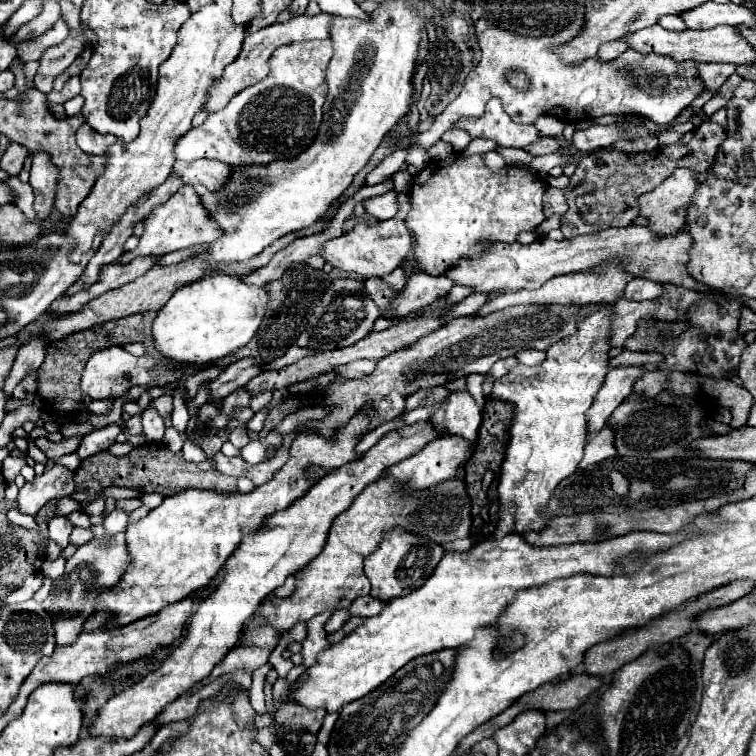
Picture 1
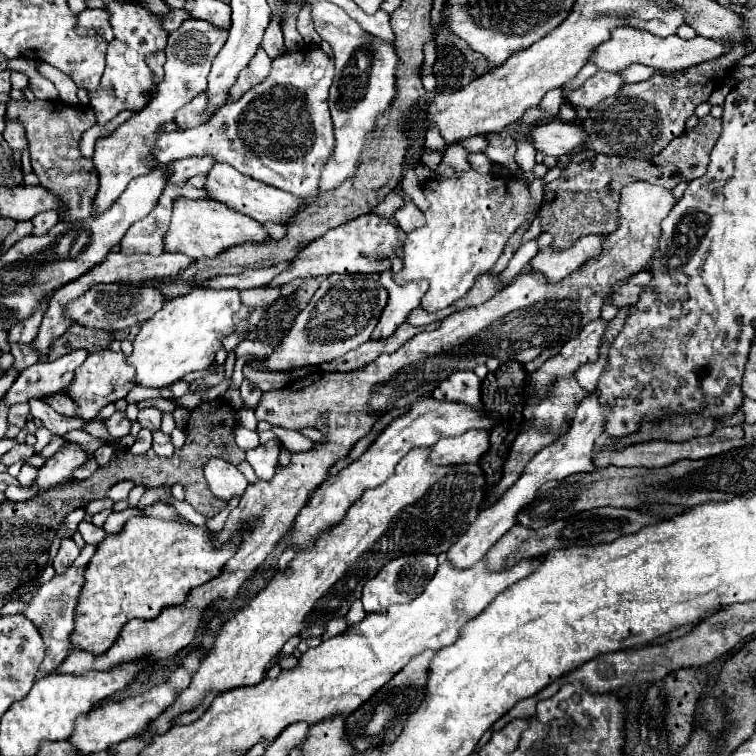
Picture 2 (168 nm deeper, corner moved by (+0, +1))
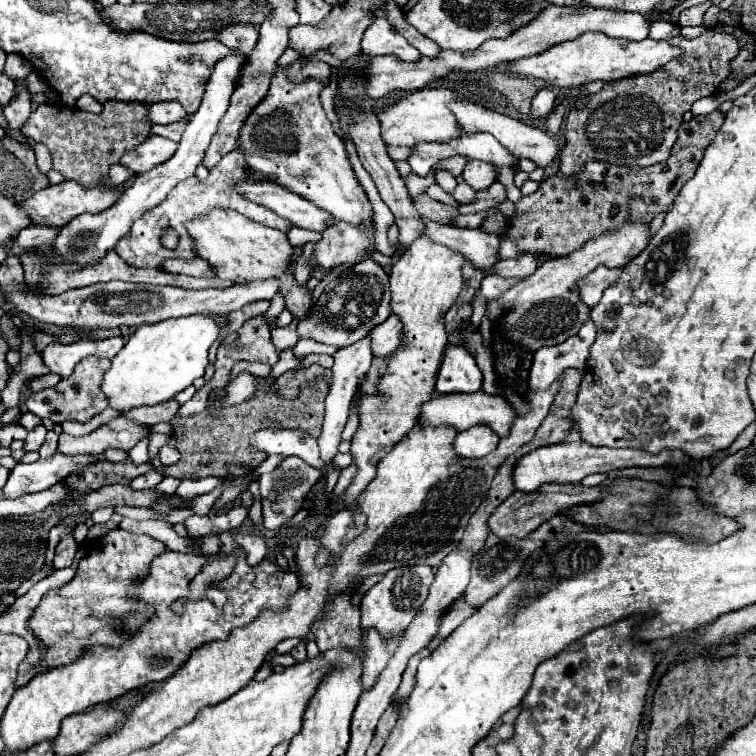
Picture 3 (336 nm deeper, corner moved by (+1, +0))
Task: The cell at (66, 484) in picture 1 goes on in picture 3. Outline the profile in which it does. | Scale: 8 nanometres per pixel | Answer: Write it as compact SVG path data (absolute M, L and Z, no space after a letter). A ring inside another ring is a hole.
M117 416L87 436L77 438L77 436L69 436L63 432L59 436L59 452L69 454L69 456L101 454L107 448L121 448L127 452L137 442L145 440L149 434L151 434L151 428L147 424L129 422L123 416Z

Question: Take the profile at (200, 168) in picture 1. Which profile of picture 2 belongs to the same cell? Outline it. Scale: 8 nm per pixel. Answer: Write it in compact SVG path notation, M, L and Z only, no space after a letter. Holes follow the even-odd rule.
M214 163L212 169L206 175L206 183L204 189L208 191L208 195L220 203L226 203L230 207L234 207L236 211L264 223L264 221L274 221L274 223L282 223L286 219L286 215L290 211L294 211L300 201L298 197L294 197L292 193L286 193L282 189L274 189L272 185L266 185L262 181L256 181L244 173L238 173L234 167L226 165L226 163Z

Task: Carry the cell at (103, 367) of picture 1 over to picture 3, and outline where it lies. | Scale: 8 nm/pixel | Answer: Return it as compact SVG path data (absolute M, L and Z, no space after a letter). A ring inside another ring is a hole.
M89 356L89 358L81 360L75 366L75 370L73 370L73 374L69 378L63 378L53 388L45 388L45 390L41 390L37 394L31 394L29 400L25 402L27 410L33 412L39 418L49 418L55 424L61 424L65 420L79 420L79 422L91 420L95 414L103 412L109 406L107 396L99 388L101 386L101 378L109 370L109 366L111 366L111 360L105 360L105 358L99 360L95 356Z

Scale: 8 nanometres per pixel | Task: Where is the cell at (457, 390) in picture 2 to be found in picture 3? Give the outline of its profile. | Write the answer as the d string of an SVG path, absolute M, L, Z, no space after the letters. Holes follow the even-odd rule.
M447 346L439 374L437 374L437 392L477 392L481 390L483 374L475 358L463 346Z

